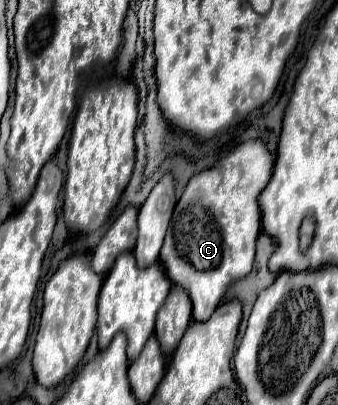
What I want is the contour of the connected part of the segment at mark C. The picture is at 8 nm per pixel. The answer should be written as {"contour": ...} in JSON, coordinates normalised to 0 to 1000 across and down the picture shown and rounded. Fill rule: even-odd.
{"contour":[[[737,343],[636,412],[571,432],[518,511],[470,644],[494,684],[553,714],[577,793],[612,793],[672,709],[749,664],[754,595],[772,570],[760,486],[802,442],[808,402],[814,393],[784,353],[772,343]]]}

